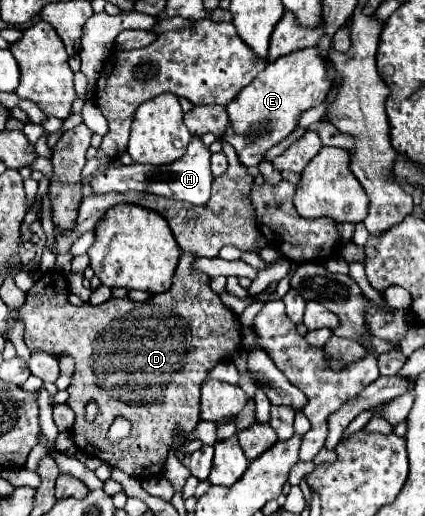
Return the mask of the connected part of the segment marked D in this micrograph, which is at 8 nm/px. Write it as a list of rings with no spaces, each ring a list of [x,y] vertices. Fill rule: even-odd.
[[[182,255],[170,291],[152,295],[142,303],[128,297],[112,297],[102,305],[76,307],[66,299],[66,279],[60,273],[44,273],[28,291],[26,303],[20,307],[20,315],[26,325],[24,341],[30,349],[42,349],[54,357],[72,355],[76,359],[76,371],[72,385],[68,387],[68,405],[76,413],[76,423],[72,427],[72,439],[76,447],[86,455],[98,457],[136,479],[146,479],[164,471],[174,429],[182,427],[184,431],[192,431],[198,425],[200,383],[216,363],[230,359],[238,349],[242,349],[238,317],[228,307],[224,307],[220,297],[210,289],[210,277],[202,271],[190,269],[190,263],[192,255]],[[150,387],[162,387],[164,395],[140,395]],[[90,401],[98,403],[98,415],[94,421],[88,421],[84,411]],[[116,417],[126,417],[132,425],[132,433],[128,439],[112,443],[106,439],[106,433]]]

